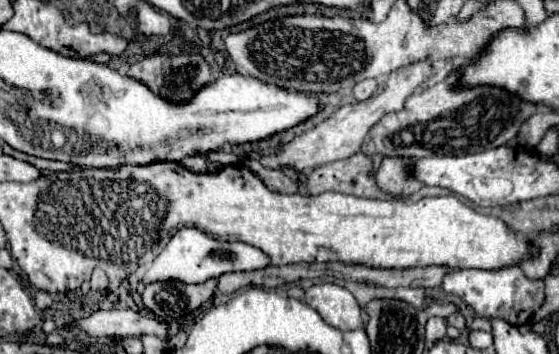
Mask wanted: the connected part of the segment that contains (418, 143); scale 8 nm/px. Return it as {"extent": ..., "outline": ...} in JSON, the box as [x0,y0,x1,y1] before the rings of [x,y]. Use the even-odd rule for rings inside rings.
{"extent":[361,70,537,158],"outline":[[[457,70],[451,72],[443,82],[427,88],[421,94],[407,98],[403,110],[385,114],[375,128],[369,130],[361,152],[367,156],[401,156],[401,158],[423,158],[433,154],[475,154],[491,148],[499,148],[505,142],[513,140],[519,132],[519,126],[535,114],[537,106],[529,104],[505,90],[479,86],[457,90],[455,84]]]}

